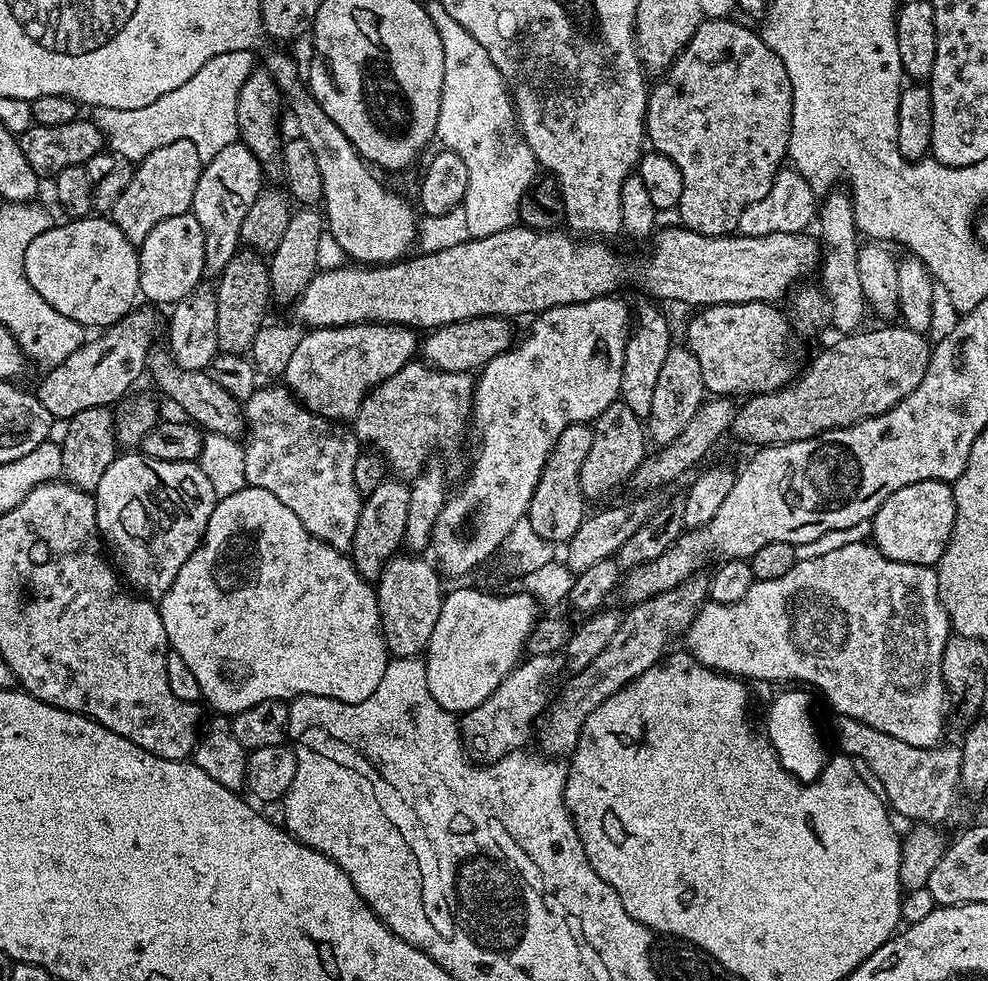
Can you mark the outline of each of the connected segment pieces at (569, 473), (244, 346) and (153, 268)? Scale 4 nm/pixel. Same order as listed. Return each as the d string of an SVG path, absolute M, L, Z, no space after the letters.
M572 424L558 434L554 446L544 463L538 486L528 503L526 519L533 528L534 533L553 542L567 542L578 530L586 515L586 498L582 494L580 475L582 462L590 452L593 429L588 424Z
M240 248L217 277L214 291L218 306L215 334L218 336L218 350L224 353L243 355L264 325L266 304L270 302L271 288L267 261L255 250Z
M191 214L166 218L166 222L158 222L150 234L138 246L140 257L140 296L148 299L149 305L168 304L175 306L182 298L186 298L191 292L196 291L204 276L203 258L203 232L198 224L198 219Z

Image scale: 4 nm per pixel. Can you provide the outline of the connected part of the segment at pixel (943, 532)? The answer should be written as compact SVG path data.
M923 480L902 490L894 490L870 521L871 543L894 562L910 562L935 566L942 558L954 530L954 494L952 484L942 480Z

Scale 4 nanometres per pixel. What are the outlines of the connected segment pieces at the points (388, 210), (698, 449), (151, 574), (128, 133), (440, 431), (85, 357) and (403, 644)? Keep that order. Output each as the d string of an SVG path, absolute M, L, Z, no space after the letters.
M272 52L268 56L266 69L274 78L274 82L280 88L281 93L286 97L286 106L296 115L296 128L299 139L314 150L314 159L318 161L318 174L322 178L322 212L326 217L326 232L342 246L345 257L349 261L359 262L364 266L379 266L391 264L409 255L408 247L416 240L416 216L418 212L412 208L396 192L380 184L379 180L372 176L373 169L354 150L350 138L338 130L330 118L326 118L326 110L318 106L318 102L312 96L311 91L306 87L302 79L302 68L299 68L290 57L284 52Z
M708 398L700 405L700 409L694 414L690 422L687 423L686 428L674 438L669 444L663 445L659 450L654 450L658 452L649 451L644 457L644 461L639 464L639 466L634 470L634 474L630 477L631 487L636 487L635 490L640 494L652 494L657 490L655 488L664 488L667 484L672 484L675 482L679 476L684 476L720 439L723 438L724 432L726 433L732 427L732 419L736 413L736 408L734 407L733 401L728 398Z
M139 450L125 452L128 452L125 456L124 453L117 455L116 460L106 466L106 474L102 474L102 482L98 482L96 487L96 528L103 543L116 551L115 563L123 579L137 593L148 598L159 598L174 582L186 558L190 558L190 554L200 545L218 497L199 463L162 462Z
M227 51L206 62L188 82L150 102L149 106L138 110L95 108L92 121L105 136L107 147L125 161L139 162L161 146L190 141L197 147L200 162L205 164L220 150L237 141L238 91L254 69L252 58L252 52Z
M410 362L402 366L398 374L386 378L364 397L354 417L356 439L361 445L371 446L379 452L397 477L415 478L423 472L425 464L439 448L454 447L463 438L464 431L469 431L473 391L474 380L469 373L442 372L423 362Z
M133 309L118 323L92 341L85 341L62 363L51 367L36 395L53 419L66 422L79 411L111 407L147 371L148 356L155 345L156 316L153 309Z
M397 554L385 564L375 581L376 605L380 611L380 633L384 636L384 647L393 657L414 656L419 657L427 649L434 634L434 626L438 622L438 614L442 610L445 593L440 592L442 576L431 563L427 564L420 554Z

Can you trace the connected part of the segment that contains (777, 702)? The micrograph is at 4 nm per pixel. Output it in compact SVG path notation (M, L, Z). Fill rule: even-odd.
M807 689L786 690L780 693L768 708L766 714L766 730L764 734L767 743L775 751L780 765L796 780L812 783L824 770L828 754L822 748L822 740L814 722L812 712L812 695Z

